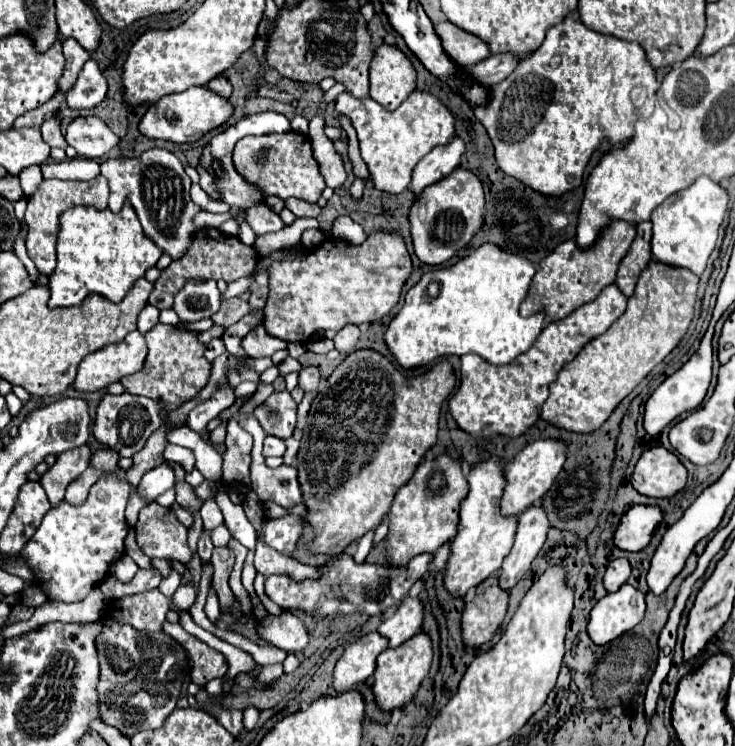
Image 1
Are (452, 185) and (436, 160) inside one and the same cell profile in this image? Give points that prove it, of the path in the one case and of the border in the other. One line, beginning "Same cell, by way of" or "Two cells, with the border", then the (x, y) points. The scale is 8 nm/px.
Two cells, with the border (416, 199), (419, 199), (429, 186), (443, 181), (443, 178), (450, 176), (460, 167)

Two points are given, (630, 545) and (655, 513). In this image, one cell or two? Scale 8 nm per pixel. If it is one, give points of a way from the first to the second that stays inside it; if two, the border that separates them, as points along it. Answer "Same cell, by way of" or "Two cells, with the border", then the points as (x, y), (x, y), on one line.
Same cell, by way of (637, 528)

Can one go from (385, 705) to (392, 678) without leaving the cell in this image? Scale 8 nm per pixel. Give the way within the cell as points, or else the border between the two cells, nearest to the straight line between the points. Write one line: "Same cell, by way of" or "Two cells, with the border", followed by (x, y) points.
Same cell, by way of (389, 692)

